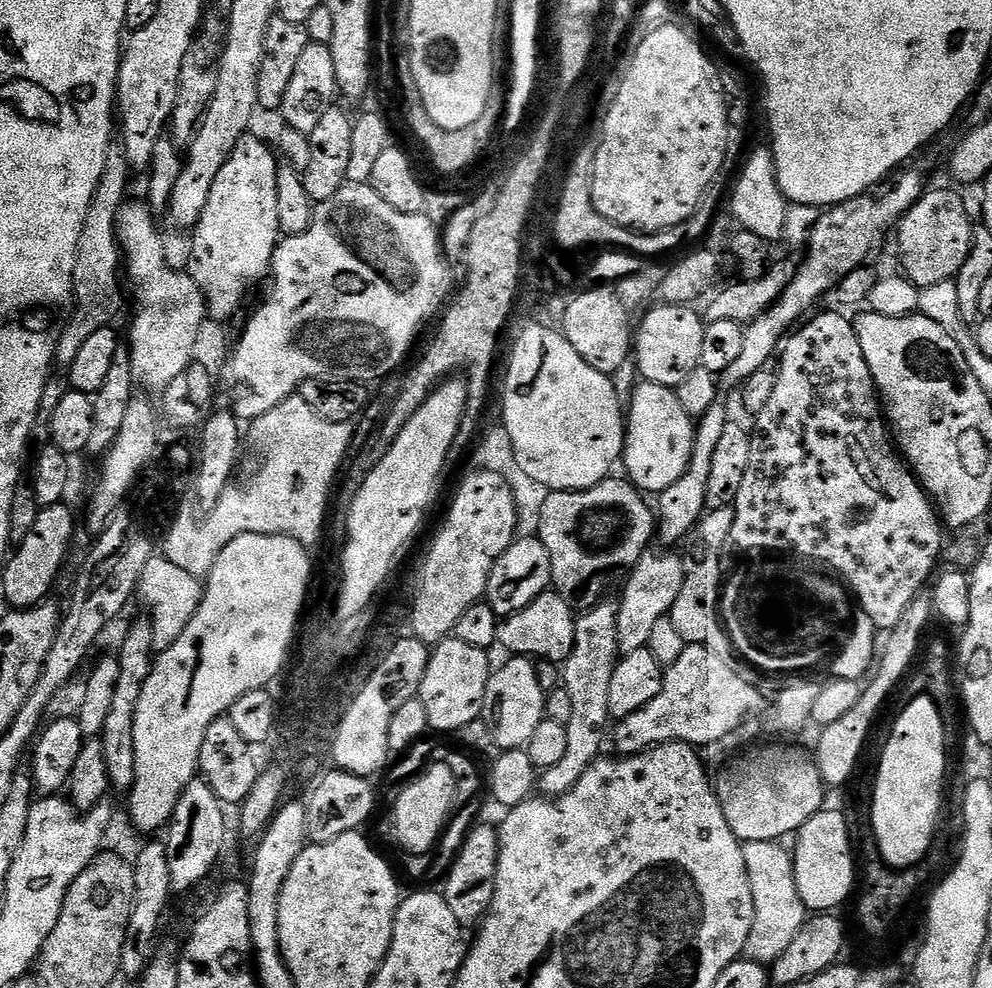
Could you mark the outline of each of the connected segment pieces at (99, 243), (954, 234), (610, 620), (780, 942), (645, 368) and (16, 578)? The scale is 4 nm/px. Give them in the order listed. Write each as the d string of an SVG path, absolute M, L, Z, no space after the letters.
M116 148L111 149L107 154L98 189L95 190L95 196L91 199L82 237L78 242L74 278L72 279L73 310L65 323L58 346L55 348L55 363L59 367L60 365L62 368L71 367L74 360L78 358L83 343L95 331L109 327L122 306L118 276L118 270L121 271L122 268L122 253L116 234L116 224L117 215L127 199L128 175L130 175L130 169L123 151Z
M948 188L925 191L924 197L900 219L894 232L903 275L919 289L955 280L972 249L973 227L974 221L968 217L968 208L958 193Z
M598 603L589 612L579 613L576 617L574 650L570 650L562 665L562 687L570 696L570 720L566 724L566 754L555 766L543 769L538 776L539 791L544 791L541 793L548 798L561 796L571 790L593 762L601 759L600 747L606 744L606 733L610 728L610 678L614 678L620 652L620 609L615 603L608 603Z
M774 840L744 844L746 874L750 878L750 894L754 894L754 926L750 926L750 938L746 938L743 959L752 960L755 964L771 966L786 951L786 946L790 946L790 942L794 942L798 930L802 930L806 919L806 909L798 894L798 886L794 878L792 852L784 849L784 846L783 843Z
M663 302L657 305L657 308L649 307L643 313L644 321L641 324L639 321L635 329L634 363L637 373L647 383L661 384L675 390L690 370L700 367L705 321L699 311L695 312L695 307Z
M61 502L49 508L40 508L33 518L28 533L20 545L7 557L4 568L4 596L12 603L13 609L32 608L49 599L52 587L64 568L64 559L68 556L68 547L72 544L72 534L76 528L76 516Z

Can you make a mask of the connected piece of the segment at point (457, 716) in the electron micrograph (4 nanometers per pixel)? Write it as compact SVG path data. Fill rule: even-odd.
M455 638L442 640L431 649L418 699L426 706L428 726L433 733L455 734L466 722L481 719L488 678L494 671L493 665L488 665L488 656L485 649Z

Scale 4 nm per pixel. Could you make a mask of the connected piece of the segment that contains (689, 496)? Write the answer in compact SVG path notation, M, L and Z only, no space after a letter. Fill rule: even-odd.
M717 402L710 406L710 410L706 410L706 414L701 416L696 424L696 437L694 438L694 450L690 458L690 466L686 466L686 474L682 474L682 478L678 478L678 482L674 482L674 486L670 486L666 491L659 493L658 500L660 500L660 512L658 508L658 519L656 522L655 535L658 540L661 540L661 545L676 546L683 541L684 537L692 532L692 528L699 522L701 516L704 515L706 509L704 503L706 502L706 481L710 478L710 461L714 458L714 449L718 446L722 434L726 431L726 426L730 422L728 412L723 408L723 403Z

